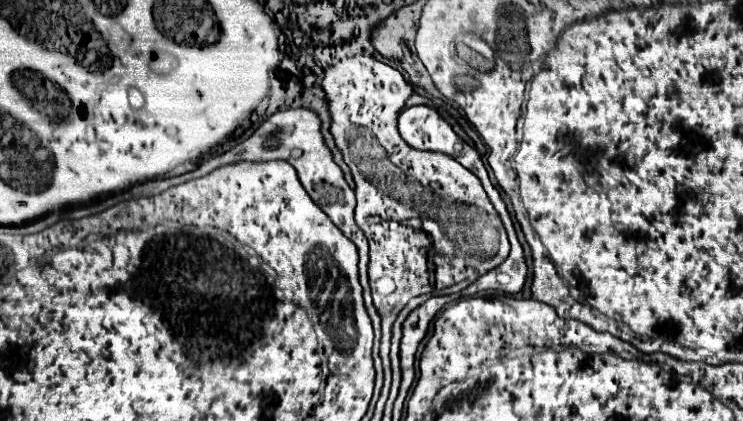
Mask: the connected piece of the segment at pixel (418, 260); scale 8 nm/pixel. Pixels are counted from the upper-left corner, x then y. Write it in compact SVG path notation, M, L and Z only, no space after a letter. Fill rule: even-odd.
M350 55L324 69L320 87L326 93L332 119L330 133L336 147L342 149L346 165L352 167L358 199L356 223L370 243L370 265L368 261L360 261L360 283L374 325L374 353L378 353L382 333L380 315L374 305L406 305L416 295L450 287L462 279L476 281L508 257L510 243L476 175L444 153L412 149L402 141L398 133L398 115L414 89L398 69L370 55ZM438 209L438 219L428 217ZM412 217L438 221L438 235L432 239L424 229L412 229L412 225L408 225ZM428 247L436 265L434 285L428 275Z

